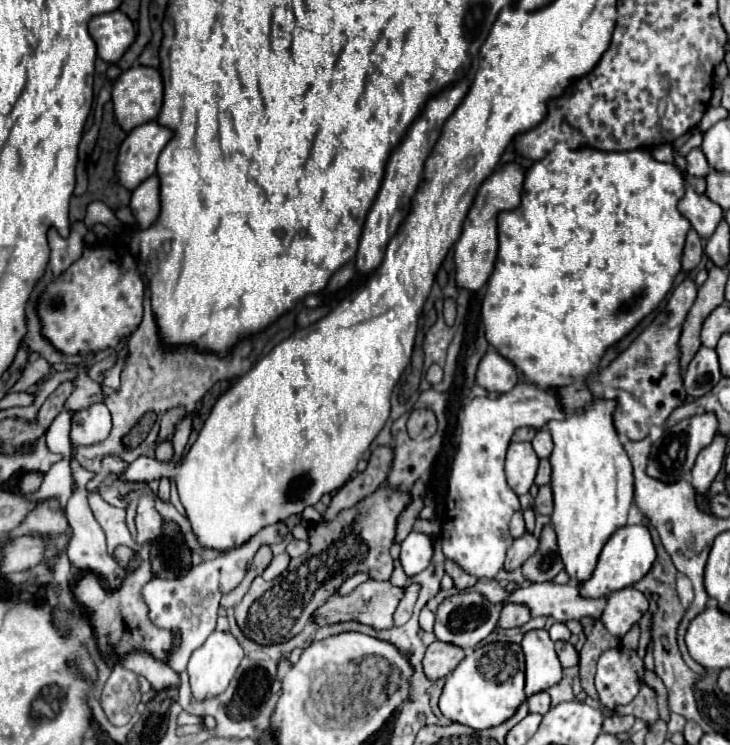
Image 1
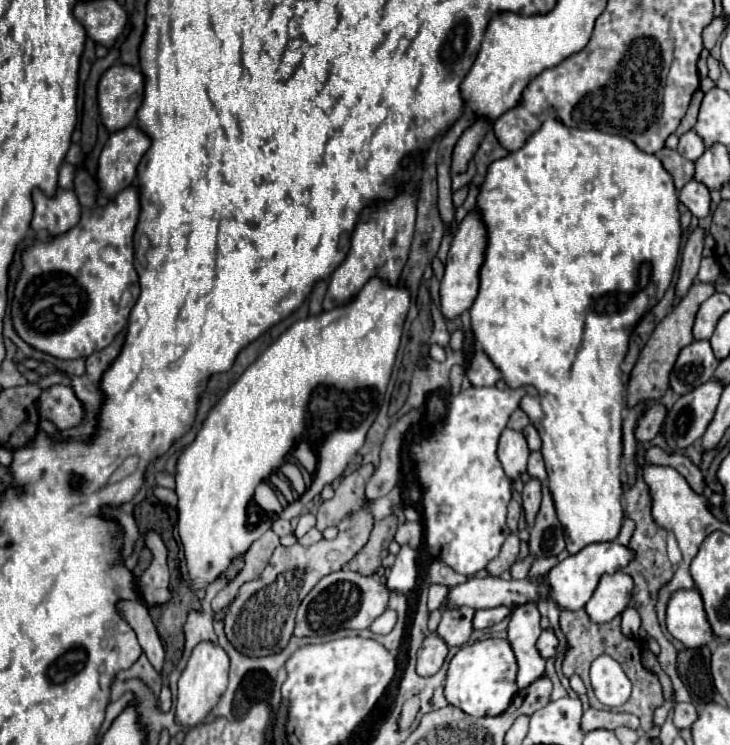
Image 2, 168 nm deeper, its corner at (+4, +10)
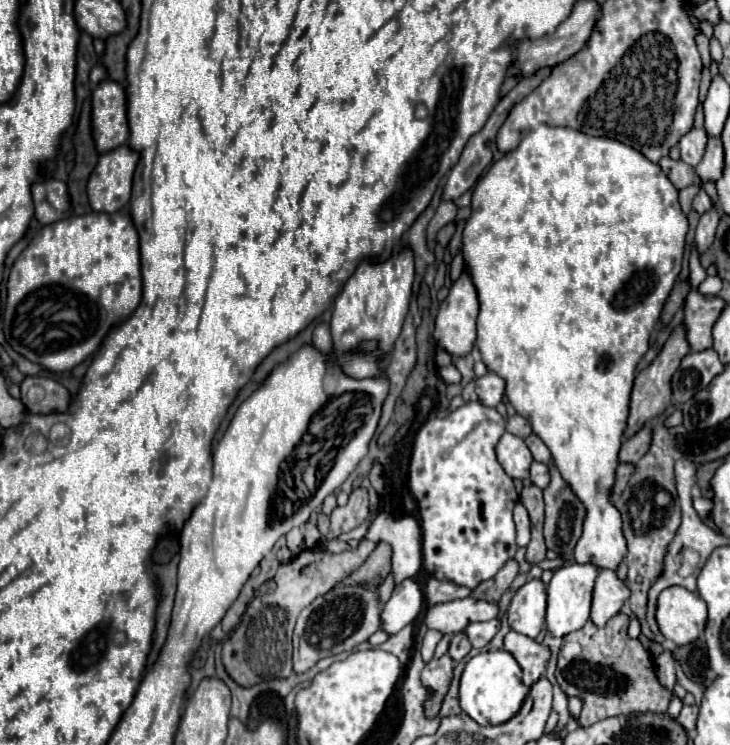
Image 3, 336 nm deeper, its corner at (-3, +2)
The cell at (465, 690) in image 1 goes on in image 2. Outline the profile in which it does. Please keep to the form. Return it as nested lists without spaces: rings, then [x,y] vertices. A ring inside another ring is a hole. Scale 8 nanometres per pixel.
[[[485,639],[475,641],[473,645],[461,647],[457,655],[449,661],[447,681],[445,681],[445,697],[447,701],[465,711],[471,717],[485,715],[501,715],[513,701],[517,693],[517,659],[507,639]]]

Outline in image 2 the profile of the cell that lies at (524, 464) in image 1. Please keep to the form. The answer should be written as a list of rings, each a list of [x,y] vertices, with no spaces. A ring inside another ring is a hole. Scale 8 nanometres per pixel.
[[[505,429],[501,433],[497,455],[499,455],[499,461],[501,461],[509,479],[519,479],[521,473],[527,471],[529,453],[531,451],[527,447],[527,441],[525,441],[522,432]]]

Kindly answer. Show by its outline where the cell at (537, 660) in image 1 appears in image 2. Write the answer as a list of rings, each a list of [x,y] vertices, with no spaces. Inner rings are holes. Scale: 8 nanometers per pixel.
[[[529,603],[513,609],[507,633],[519,665],[517,685],[519,689],[525,689],[535,679],[545,675],[545,663],[547,663],[537,651],[537,639],[541,635],[541,615],[537,607]]]

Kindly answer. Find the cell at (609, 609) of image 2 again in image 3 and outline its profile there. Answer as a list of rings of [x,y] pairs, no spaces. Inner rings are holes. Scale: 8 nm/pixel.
[[[602,569],[596,577],[592,591],[592,613],[590,613],[592,623],[606,625],[606,621],[620,611],[628,595],[630,595],[628,587],[622,581],[618,581],[616,573]]]

